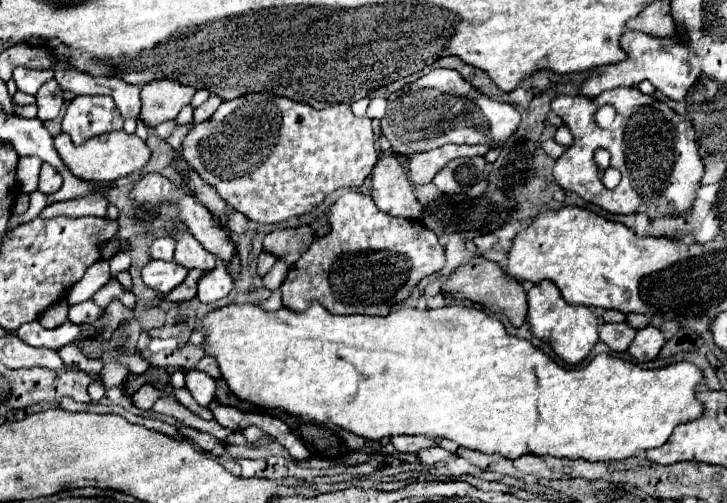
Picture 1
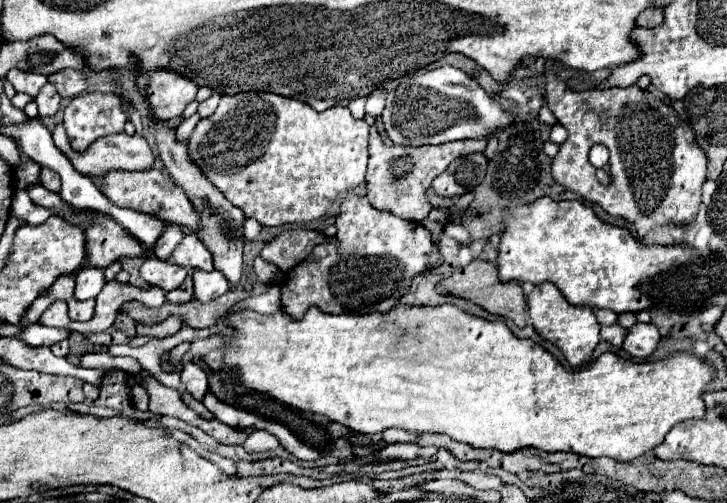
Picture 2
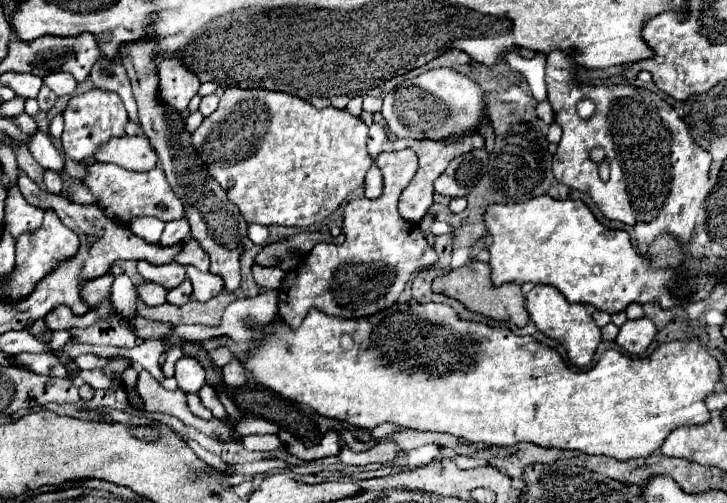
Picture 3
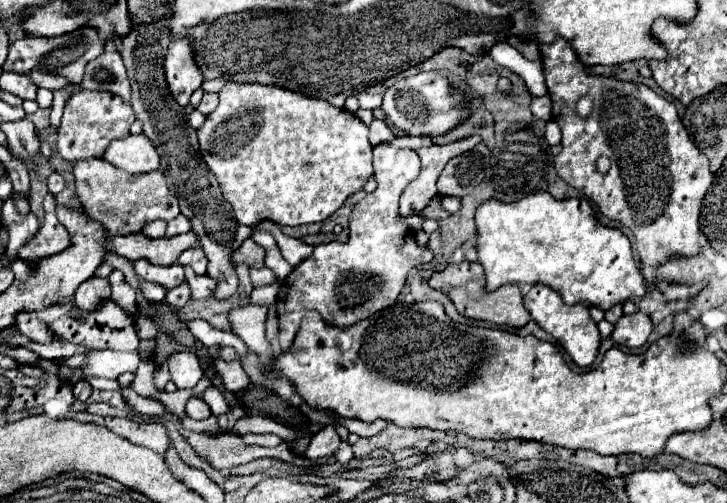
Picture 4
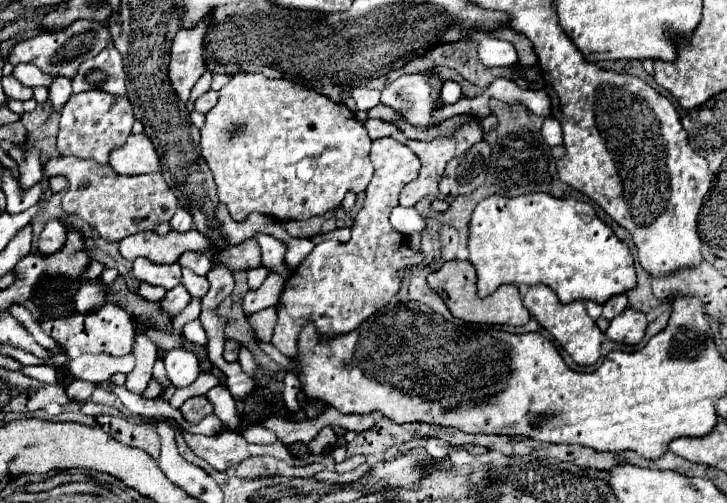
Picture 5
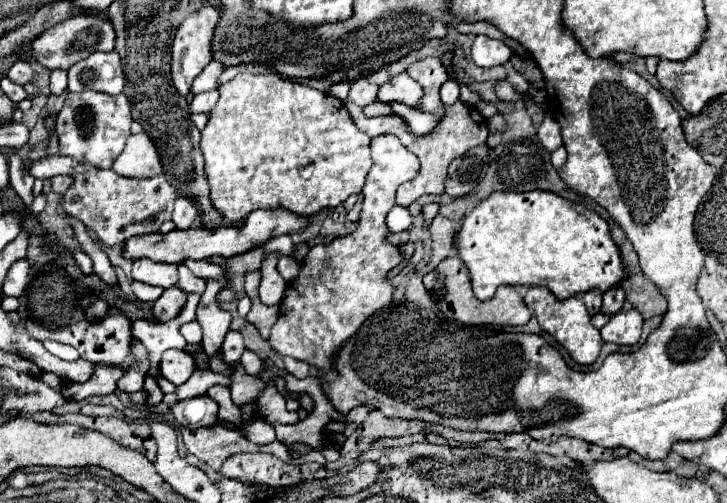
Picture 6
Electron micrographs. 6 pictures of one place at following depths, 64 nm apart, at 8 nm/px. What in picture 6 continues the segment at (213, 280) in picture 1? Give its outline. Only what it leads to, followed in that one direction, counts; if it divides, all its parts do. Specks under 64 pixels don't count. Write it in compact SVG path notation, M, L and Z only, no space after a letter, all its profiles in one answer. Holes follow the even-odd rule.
M184 264L178 266L178 272L180 272L180 282L178 282L178 286L180 286L182 290L186 290L188 294L190 294L190 292L196 292L196 294L202 294L202 292L204 292L206 282L200 280L198 276L194 276L192 272L188 272L188 268L184 268Z

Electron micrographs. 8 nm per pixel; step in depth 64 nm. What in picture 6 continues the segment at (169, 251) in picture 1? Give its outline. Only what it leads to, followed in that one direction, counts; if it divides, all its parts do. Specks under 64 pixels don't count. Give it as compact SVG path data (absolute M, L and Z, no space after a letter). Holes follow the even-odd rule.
M184 198L176 200L174 214L172 214L172 222L176 224L176 230L192 228L196 216L198 216L198 212L196 212L196 204L192 204L192 200L184 200Z

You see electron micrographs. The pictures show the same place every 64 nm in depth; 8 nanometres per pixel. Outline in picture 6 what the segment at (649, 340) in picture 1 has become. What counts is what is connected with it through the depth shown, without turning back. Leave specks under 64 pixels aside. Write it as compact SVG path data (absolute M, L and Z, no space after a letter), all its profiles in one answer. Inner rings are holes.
M638 310L618 312L610 318L610 322L600 330L604 342L614 344L636 344L642 334L644 318Z

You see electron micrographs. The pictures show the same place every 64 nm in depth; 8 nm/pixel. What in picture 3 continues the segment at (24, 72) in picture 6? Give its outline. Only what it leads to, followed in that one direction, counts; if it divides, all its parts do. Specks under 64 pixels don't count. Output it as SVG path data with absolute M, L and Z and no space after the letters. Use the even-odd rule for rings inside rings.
M70 72L48 74L48 76L44 76L44 84L46 84L48 88L52 88L58 96L70 96L70 94L76 90L76 86L78 86L76 78L74 78Z

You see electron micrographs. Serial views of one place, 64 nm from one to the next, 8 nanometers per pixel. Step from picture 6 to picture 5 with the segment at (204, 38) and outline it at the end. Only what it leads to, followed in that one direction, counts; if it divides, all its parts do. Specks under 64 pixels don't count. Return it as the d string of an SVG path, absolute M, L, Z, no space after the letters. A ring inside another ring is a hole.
M208 20L200 22L192 30L178 30L172 42L168 76L182 102L188 102L192 86L206 72L204 50L202 50L206 26L208 26Z

